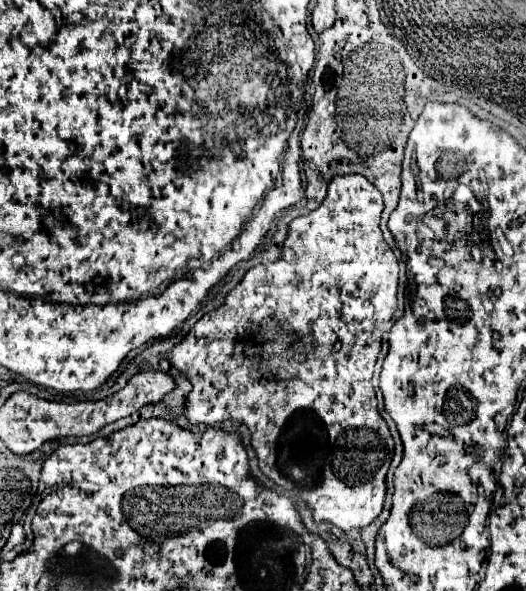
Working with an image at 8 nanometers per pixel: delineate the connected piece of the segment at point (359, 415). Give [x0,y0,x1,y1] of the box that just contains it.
[164,174,404,532]

